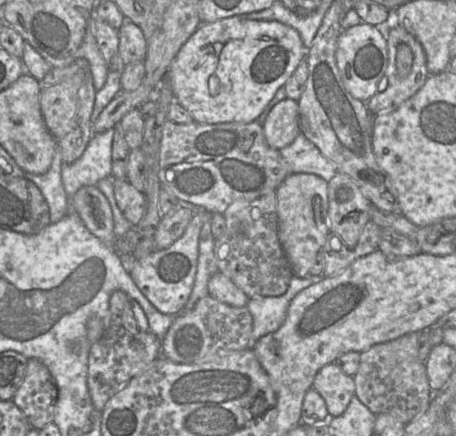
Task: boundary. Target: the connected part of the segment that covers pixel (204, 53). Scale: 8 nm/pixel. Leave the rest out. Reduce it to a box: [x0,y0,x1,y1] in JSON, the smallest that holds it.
[166,16,307,124]

